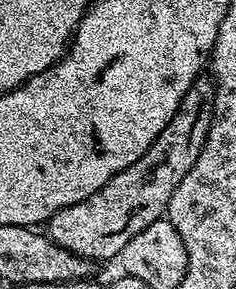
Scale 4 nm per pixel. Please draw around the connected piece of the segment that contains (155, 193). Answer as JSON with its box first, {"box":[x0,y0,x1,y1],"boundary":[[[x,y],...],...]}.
{"box":[45,76,215,264],"boundary":[[[201,76],[193,80],[189,92],[181,96],[181,104],[177,104],[173,120],[165,124],[165,132],[153,140],[145,156],[141,156],[141,160],[133,160],[125,172],[117,172],[117,176],[93,192],[93,196],[58,210],[45,223],[46,236],[61,248],[88,258],[94,264],[99,264],[102,258],[118,259],[121,248],[125,248],[125,244],[129,244],[137,232],[149,228],[149,224],[166,215],[169,200],[173,192],[177,192],[177,184],[185,180],[189,168],[193,168],[193,164],[197,164],[197,156],[201,156],[201,148],[213,119],[215,79]]]}

